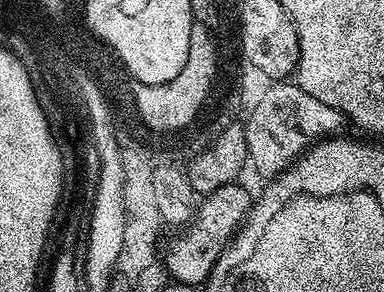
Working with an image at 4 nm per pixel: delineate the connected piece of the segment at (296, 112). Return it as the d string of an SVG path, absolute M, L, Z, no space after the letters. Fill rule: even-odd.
M274 82L260 98L249 126L247 157L249 163L265 178L273 178L289 168L312 144L343 131L344 117L338 108L312 98L297 82Z

